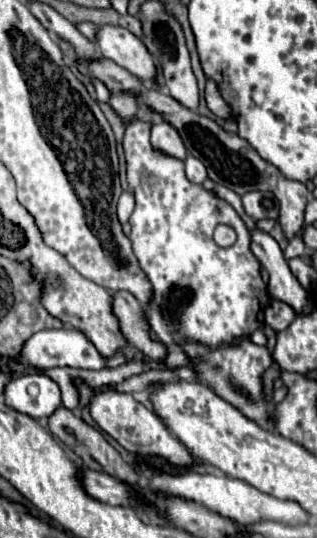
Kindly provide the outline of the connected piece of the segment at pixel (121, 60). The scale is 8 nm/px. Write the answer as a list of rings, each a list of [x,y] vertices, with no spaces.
[[[101,26],[97,34],[97,44],[105,58],[111,58],[141,80],[155,82],[155,60],[145,44],[129,30],[121,26]]]

